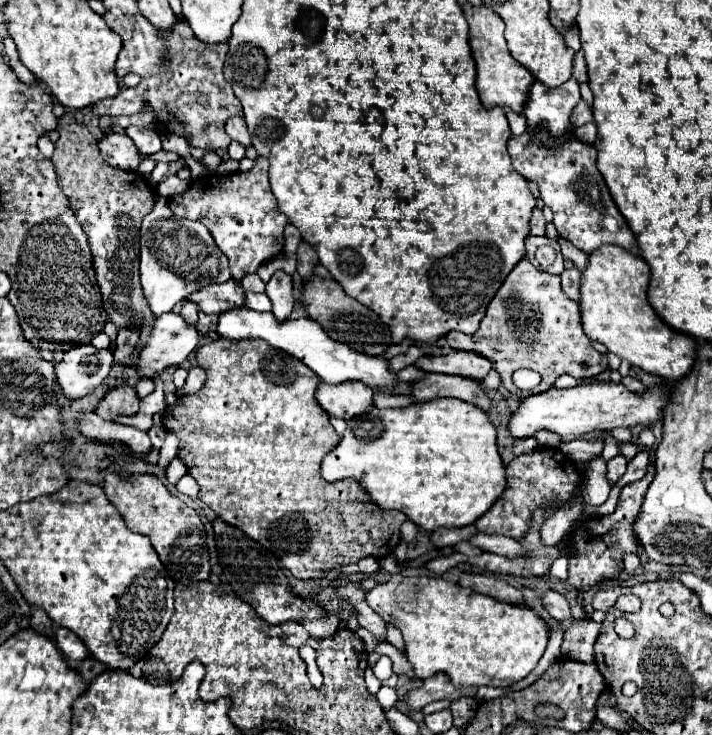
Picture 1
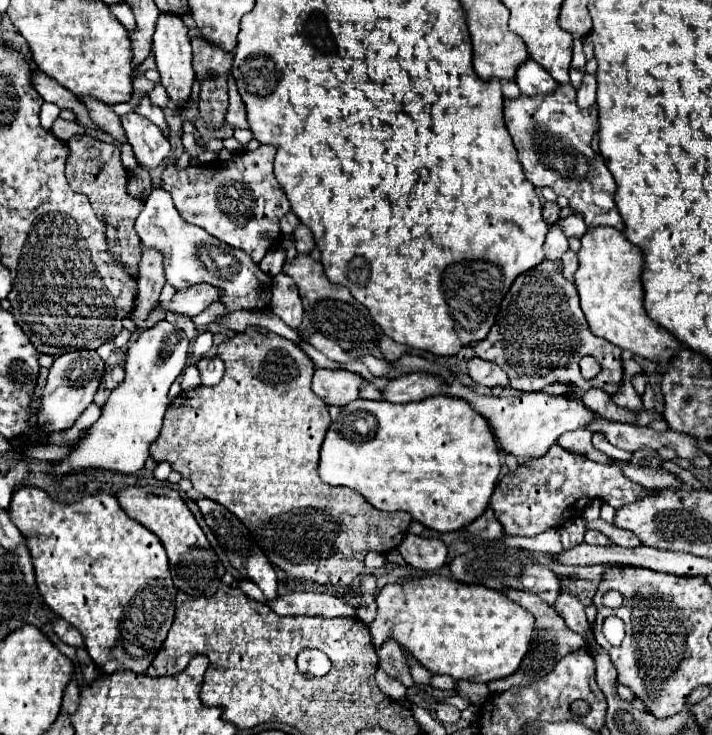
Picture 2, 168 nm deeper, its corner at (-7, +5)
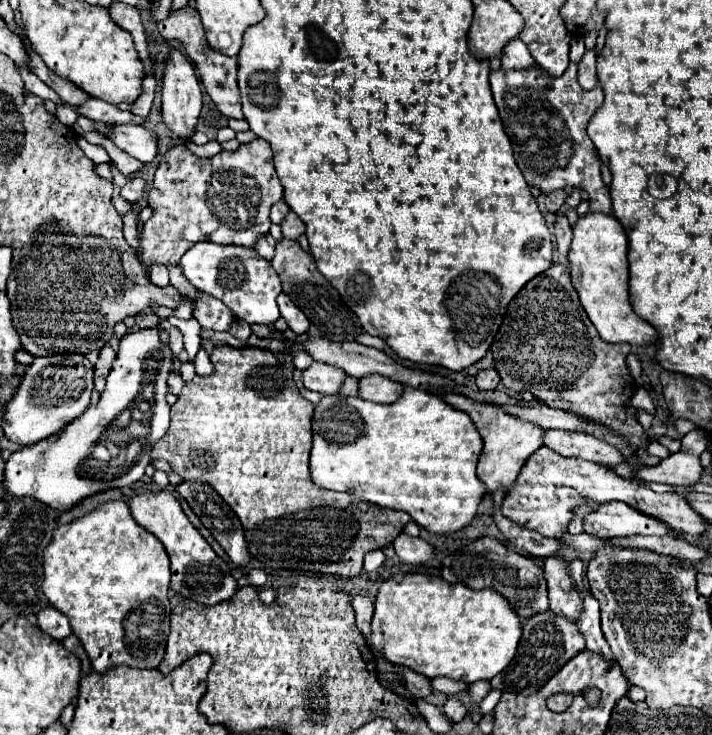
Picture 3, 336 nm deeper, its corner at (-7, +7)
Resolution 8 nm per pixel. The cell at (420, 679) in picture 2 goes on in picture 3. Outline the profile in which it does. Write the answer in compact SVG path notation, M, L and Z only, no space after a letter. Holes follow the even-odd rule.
M433 678L431 688L437 690L437 692L443 692L443 694L459 694L467 688L467 684L465 682L455 682L451 678Z

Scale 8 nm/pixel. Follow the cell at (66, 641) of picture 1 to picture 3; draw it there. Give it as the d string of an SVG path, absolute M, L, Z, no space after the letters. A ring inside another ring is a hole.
M53 606L45 608L45 612L39 612L37 620L39 620L39 628L59 642L65 640L67 636L71 636L71 624L69 624L67 616L57 612Z

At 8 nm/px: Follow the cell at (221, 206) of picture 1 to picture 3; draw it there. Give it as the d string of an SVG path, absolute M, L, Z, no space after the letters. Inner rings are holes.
M255 138L249 144L241 144L235 152L223 150L213 158L197 158L187 150L185 144L177 144L171 146L169 152L161 158L147 200L149 206L153 206L155 214L151 220L145 222L141 234L137 236L139 240L137 258L149 272L155 264L177 266L177 260L195 242L211 240L217 244L237 244L253 248L255 242L269 232L271 226L269 210L273 204L283 200L283 186L279 184L279 178L275 174L271 144L261 138Z

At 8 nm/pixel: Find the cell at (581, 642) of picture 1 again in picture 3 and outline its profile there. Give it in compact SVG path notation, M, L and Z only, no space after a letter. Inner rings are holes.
M563 554L545 558L543 572L547 578L547 590L549 590L549 608L557 612L559 616L565 616L567 620L575 622L583 610L583 602L579 598L579 592L573 586L573 578L563 564Z

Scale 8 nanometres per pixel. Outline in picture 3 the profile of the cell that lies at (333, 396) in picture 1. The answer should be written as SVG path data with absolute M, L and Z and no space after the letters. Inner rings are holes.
M313 362L305 372L303 372L303 384L307 390L315 390L327 396L339 394L347 374L341 368L333 368L329 364Z

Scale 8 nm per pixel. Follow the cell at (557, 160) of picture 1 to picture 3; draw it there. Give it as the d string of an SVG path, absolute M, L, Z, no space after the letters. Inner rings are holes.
M573 62L559 78L533 66L531 72L491 72L489 82L505 132L513 144L515 160L527 184L545 194L567 186L581 188L589 194L591 212L613 214L609 186L601 178L595 146L587 136L587 124L603 104L603 90L599 86L589 92L579 88L577 64Z

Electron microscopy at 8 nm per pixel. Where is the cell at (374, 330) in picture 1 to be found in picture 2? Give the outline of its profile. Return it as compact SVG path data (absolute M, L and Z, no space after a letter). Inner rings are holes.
M297 254L293 260L287 260L281 268L283 274L291 276L297 284L299 296L303 300L305 316L311 320L315 332L321 332L325 338L335 340L343 350L361 350L375 348L383 336L381 328L371 320L365 306L361 306L345 286L331 284L325 276L321 262L315 262L309 254Z

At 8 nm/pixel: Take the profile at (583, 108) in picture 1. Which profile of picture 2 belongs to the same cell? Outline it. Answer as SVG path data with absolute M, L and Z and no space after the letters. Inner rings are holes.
M585 74L581 86L577 88L577 104L579 104L579 108L589 108L589 106L595 104L595 90L597 90L595 76Z

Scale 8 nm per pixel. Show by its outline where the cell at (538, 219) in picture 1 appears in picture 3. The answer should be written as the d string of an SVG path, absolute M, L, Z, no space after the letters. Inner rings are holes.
M551 192L551 194L547 194L547 200L545 200L547 202L547 210L555 214L563 206L565 198L567 198L565 192Z

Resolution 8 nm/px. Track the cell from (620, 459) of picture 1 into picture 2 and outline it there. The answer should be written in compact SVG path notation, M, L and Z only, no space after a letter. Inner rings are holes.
M553 444L545 456L519 466L515 474L503 476L491 496L491 506L509 536L537 536L549 528L563 526L571 518L579 518L595 498L619 508L631 500L645 498L645 494L651 494L651 490L625 478L621 466L595 464Z

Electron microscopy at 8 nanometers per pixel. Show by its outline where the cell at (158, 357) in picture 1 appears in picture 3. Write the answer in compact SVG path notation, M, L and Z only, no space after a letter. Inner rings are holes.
M159 328L125 334L99 404L89 406L83 416L73 420L69 428L57 432L57 436L49 436L49 440L41 440L41 444L23 446L13 452L5 468L5 488L17 498L33 496L57 510L69 510L85 496L107 488L123 488L141 480L151 462L153 444L169 430L169 404L165 396L169 392L167 378L171 374L171 364L173 352L169 344L161 340ZM145 384L153 384L153 400L141 400ZM133 440L139 446L139 454L127 458L127 446ZM99 446L107 446L109 454L99 456L95 450Z

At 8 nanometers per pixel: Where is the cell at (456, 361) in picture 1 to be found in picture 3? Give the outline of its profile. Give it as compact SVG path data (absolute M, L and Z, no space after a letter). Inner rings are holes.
M493 368L479 370L479 374L475 376L475 382L477 382L479 390L495 390L499 386L499 374Z

